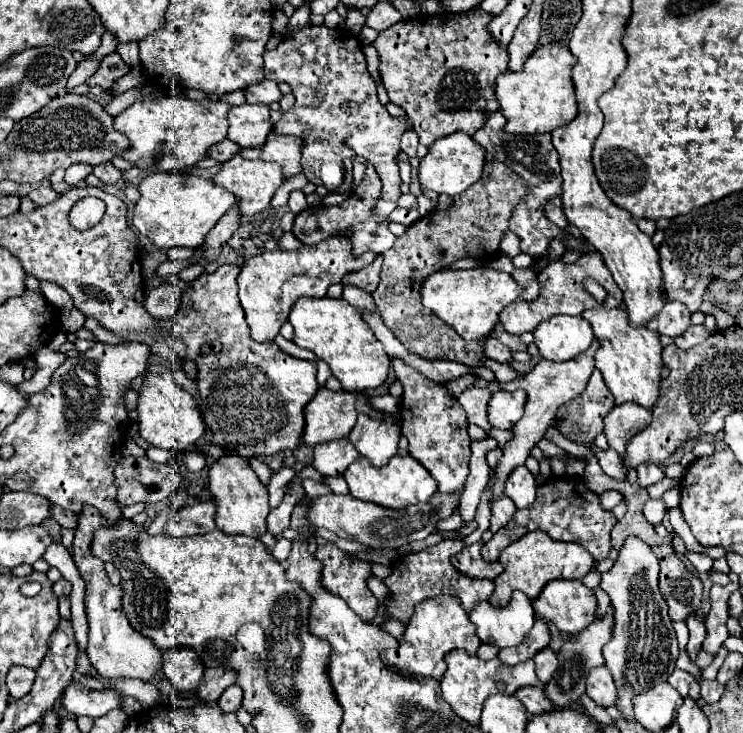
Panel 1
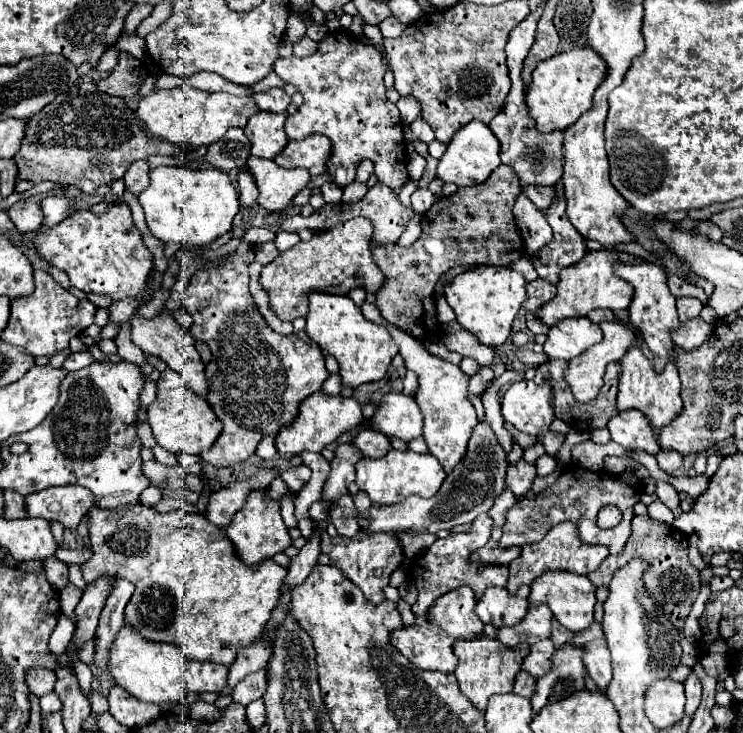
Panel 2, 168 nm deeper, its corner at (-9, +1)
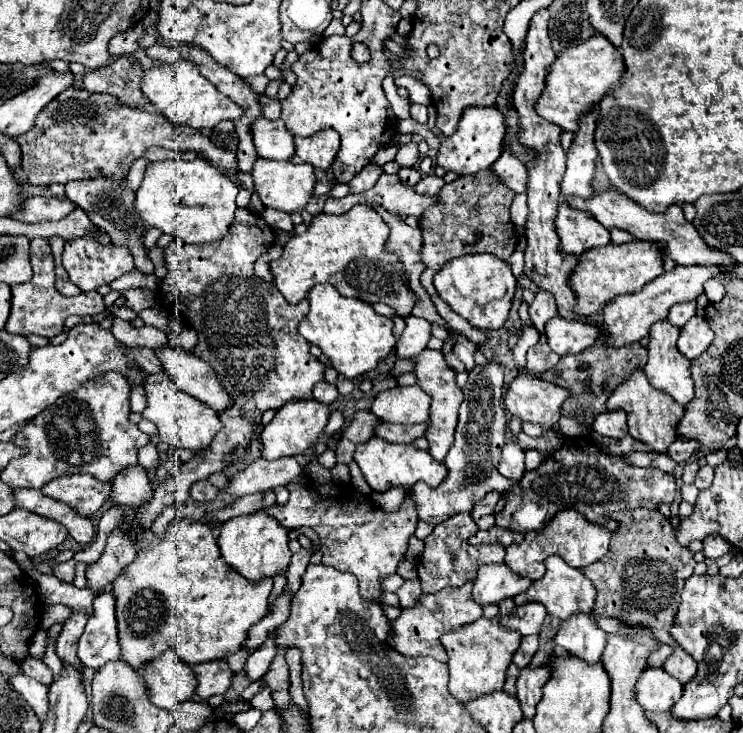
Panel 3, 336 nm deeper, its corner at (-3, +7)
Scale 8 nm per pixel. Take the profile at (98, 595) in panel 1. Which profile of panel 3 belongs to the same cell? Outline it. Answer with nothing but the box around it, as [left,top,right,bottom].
[136,648,196,710]

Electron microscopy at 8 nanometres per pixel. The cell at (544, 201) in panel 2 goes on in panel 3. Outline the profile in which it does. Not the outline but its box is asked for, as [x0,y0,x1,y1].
[492,150,528,194]

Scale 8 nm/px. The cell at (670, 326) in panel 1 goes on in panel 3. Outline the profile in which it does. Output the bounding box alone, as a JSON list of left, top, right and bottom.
[678,316,714,360]

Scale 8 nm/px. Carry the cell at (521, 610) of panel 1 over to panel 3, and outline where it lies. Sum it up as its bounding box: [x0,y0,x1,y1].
[472,564,530,606]

